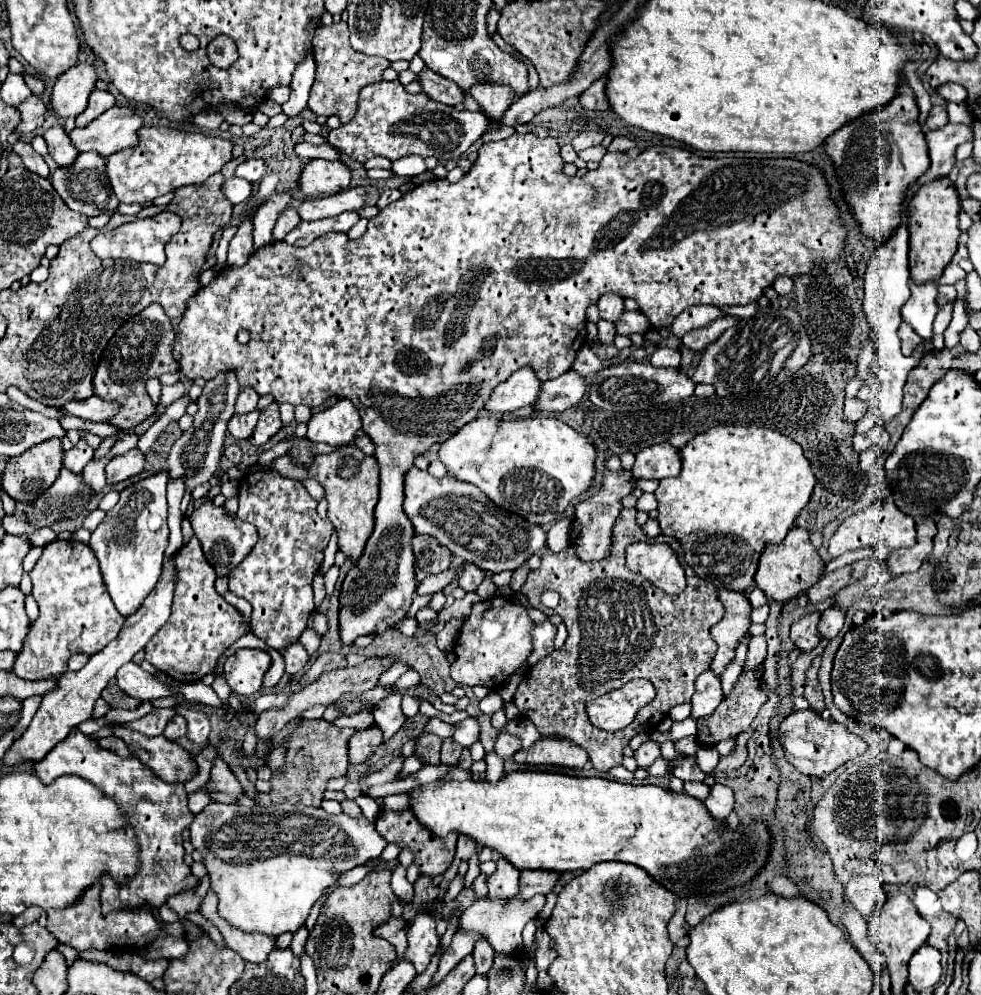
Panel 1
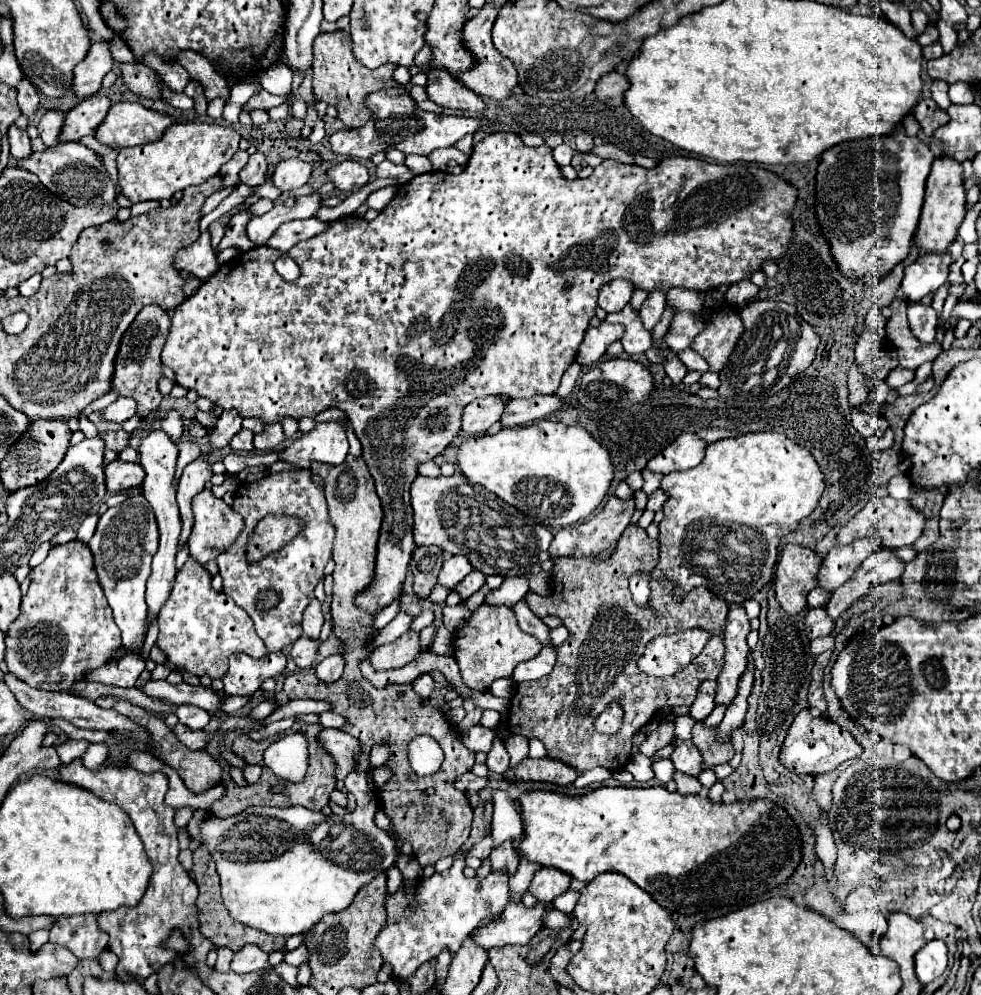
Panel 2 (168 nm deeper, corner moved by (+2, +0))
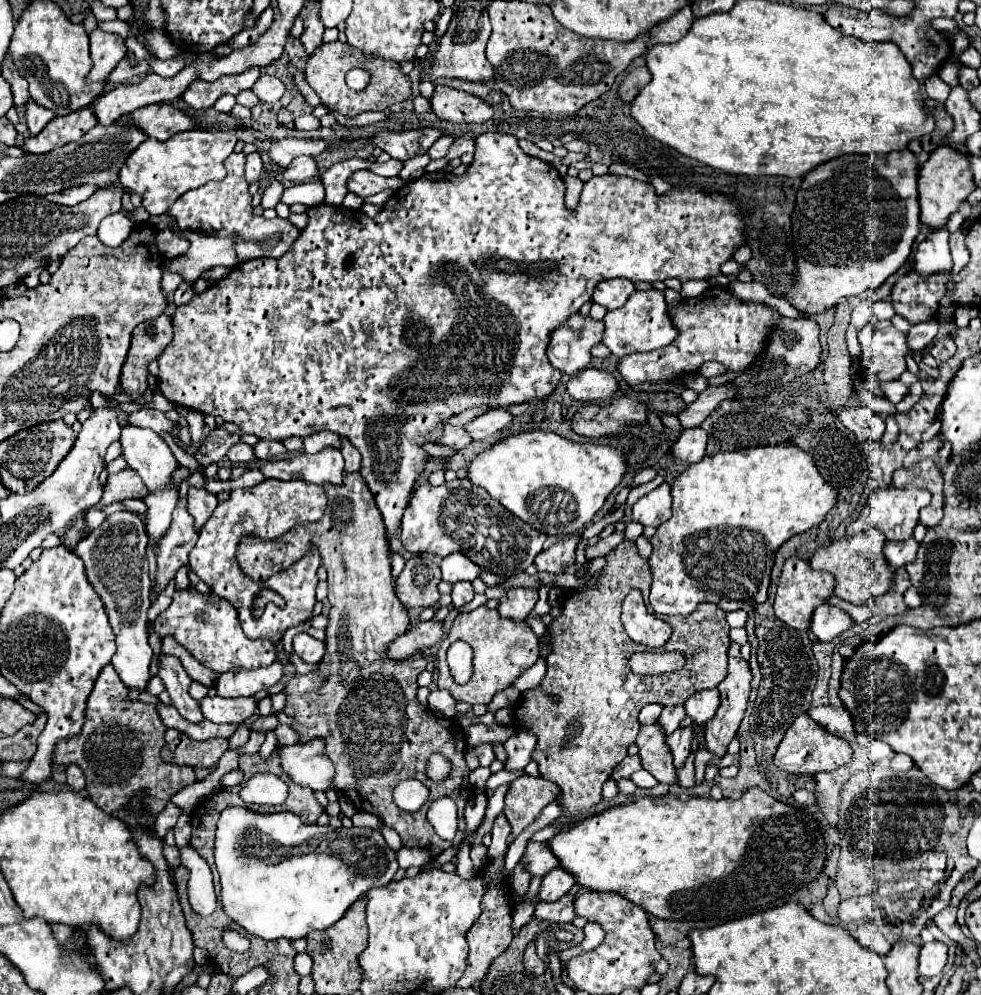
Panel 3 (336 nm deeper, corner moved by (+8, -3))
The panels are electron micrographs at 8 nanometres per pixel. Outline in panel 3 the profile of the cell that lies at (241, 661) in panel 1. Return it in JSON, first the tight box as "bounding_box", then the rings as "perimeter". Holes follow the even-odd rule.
{"bounding_box":[215,660,283,698],"perimeter":[[[275,660],[271,666],[257,668],[257,670],[245,670],[245,668],[229,670],[219,676],[215,688],[217,688],[217,694],[223,698],[231,698],[229,694],[253,696],[255,692],[267,690],[273,684],[277,684],[281,676],[283,676],[283,664]]]}

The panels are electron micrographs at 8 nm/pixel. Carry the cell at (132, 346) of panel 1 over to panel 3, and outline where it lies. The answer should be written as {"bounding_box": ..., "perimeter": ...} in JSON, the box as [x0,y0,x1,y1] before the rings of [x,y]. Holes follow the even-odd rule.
{"bounding_box":[121,314,173,396],"perimeter":[[[161,314],[153,320],[145,320],[133,330],[129,354],[121,370],[121,388],[125,392],[137,392],[139,396],[145,394],[149,386],[147,366],[163,352],[163,348],[171,342],[171,336],[173,326],[167,314]]]}

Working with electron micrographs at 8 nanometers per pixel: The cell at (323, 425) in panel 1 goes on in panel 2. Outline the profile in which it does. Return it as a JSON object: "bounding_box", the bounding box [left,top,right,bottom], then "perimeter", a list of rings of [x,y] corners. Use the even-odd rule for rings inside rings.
{"bounding_box":[279,423,349,467],"perimeter":[[[319,423],[311,433],[301,435],[289,447],[283,449],[279,461],[293,467],[311,467],[313,461],[327,465],[341,465],[349,453],[345,437],[345,425],[341,423]]]}

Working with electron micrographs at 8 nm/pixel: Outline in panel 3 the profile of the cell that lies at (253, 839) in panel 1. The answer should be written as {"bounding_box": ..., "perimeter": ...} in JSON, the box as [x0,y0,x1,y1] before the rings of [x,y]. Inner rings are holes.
{"bounding_box":[215,808,397,940],"perimeter":[[[225,808],[217,822],[215,866],[221,876],[221,904],[225,914],[249,934],[263,940],[305,938],[313,930],[335,924],[345,910],[373,886],[387,886],[397,872],[395,852],[375,832],[353,834],[353,828],[337,828],[313,836],[313,824],[305,824],[293,812],[261,814],[247,808]]]}

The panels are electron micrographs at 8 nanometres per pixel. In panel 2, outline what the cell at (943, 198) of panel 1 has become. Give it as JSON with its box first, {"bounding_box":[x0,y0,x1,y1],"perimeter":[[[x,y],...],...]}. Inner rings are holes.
{"bounding_box":[915,157,965,253],"perimeter":[[[939,157],[933,161],[931,173],[927,177],[925,187],[925,203],[919,219],[919,227],[915,233],[915,245],[921,247],[921,253],[925,251],[947,251],[953,239],[957,237],[957,229],[965,217],[965,187],[963,187],[963,167],[953,157]]]}

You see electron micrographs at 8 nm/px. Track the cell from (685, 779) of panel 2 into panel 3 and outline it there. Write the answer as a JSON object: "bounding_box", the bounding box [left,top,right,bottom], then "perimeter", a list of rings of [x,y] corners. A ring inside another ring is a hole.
{"bounding_box":[635,724,677,784],"perimeter":[[[659,724],[641,726],[635,744],[639,746],[639,756],[643,758],[643,768],[651,772],[663,784],[677,784],[677,770],[673,766],[669,748],[665,744],[663,730]]]}

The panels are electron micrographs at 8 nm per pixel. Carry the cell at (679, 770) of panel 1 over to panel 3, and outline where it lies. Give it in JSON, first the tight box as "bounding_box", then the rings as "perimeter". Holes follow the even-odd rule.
{"bounding_box":[667,728,693,768],"perimeter":[[[679,728],[671,736],[667,736],[667,746],[673,754],[675,768],[683,768],[683,762],[691,752],[691,734],[693,734],[693,728]]]}

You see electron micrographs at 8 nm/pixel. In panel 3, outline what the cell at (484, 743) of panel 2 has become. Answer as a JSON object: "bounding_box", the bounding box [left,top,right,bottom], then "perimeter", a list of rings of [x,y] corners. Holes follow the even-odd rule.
{"bounding_box":[467,744,495,766],"perimeter":[[[479,744],[479,746],[469,746],[467,750],[469,750],[471,754],[475,754],[475,756],[479,758],[481,766],[489,766],[489,764],[493,762],[493,758],[495,758],[495,754],[493,754],[493,750],[491,750],[491,744]]]}

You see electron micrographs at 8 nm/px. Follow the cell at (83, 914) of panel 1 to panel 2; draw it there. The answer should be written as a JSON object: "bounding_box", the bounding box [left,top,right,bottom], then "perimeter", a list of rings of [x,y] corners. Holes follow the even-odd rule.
{"bounding_box":[51,915,107,959],"perimeter":[[[77,915],[55,919],[51,933],[51,943],[71,949],[79,959],[95,959],[107,947],[107,933],[99,929],[97,915]]]}

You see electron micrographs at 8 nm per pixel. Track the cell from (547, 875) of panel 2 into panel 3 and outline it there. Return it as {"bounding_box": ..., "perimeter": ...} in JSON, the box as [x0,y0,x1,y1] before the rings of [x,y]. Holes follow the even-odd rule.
{"bounding_box":[539,868,575,902],"perimeter":[[[553,868],[547,876],[543,876],[543,882],[539,888],[539,900],[541,902],[555,902],[561,896],[565,896],[573,884],[575,884],[575,880],[567,870]]]}

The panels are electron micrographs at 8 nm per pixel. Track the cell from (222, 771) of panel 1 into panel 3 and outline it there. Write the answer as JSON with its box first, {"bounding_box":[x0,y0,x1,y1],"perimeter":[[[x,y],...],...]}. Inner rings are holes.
{"bounding_box":[53,664,197,824],"perimeter":[[[107,664],[87,700],[87,714],[81,732],[55,744],[53,762],[57,766],[67,766],[71,762],[77,764],[87,778],[85,790],[89,792],[89,798],[107,814],[121,812],[139,790],[145,790],[147,800],[141,824],[153,824],[155,814],[165,808],[167,800],[181,788],[197,782],[197,778],[195,768],[161,760],[161,748],[165,746],[163,734],[167,728],[153,704],[129,700],[127,692],[129,688],[119,680],[115,668]]]}

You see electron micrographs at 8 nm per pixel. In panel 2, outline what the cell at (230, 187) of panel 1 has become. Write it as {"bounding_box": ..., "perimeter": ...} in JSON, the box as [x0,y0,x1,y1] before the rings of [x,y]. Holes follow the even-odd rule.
{"bounding_box":[255,183,281,201],"perimeter":[[[263,183],[263,185],[259,185],[259,187],[255,187],[255,195],[261,195],[261,197],[267,197],[267,199],[271,199],[271,201],[277,201],[277,199],[281,199],[281,191],[275,187],[275,185],[271,185],[271,183]]]}

